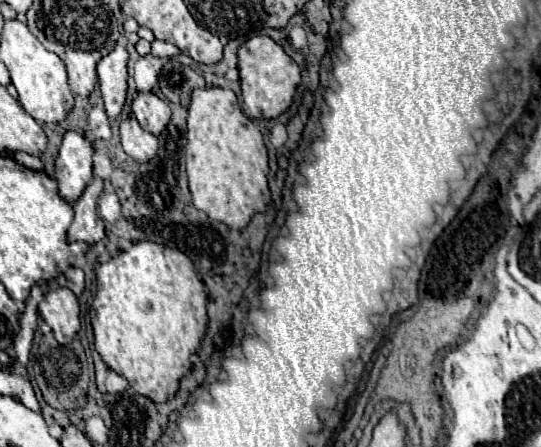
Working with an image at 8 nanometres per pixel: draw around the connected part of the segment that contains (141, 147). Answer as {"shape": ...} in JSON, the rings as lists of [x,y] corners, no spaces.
{"shape":[[[134,115],[120,123],[120,137],[124,151],[138,163],[150,161],[158,151],[158,139],[144,131],[134,119]]]}

